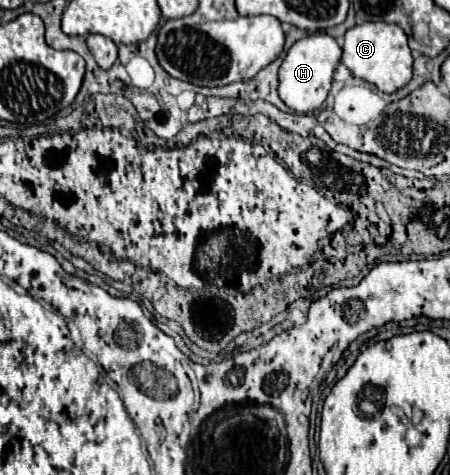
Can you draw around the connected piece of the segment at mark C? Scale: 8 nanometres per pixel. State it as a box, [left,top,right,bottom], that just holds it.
[342,21,412,93]

